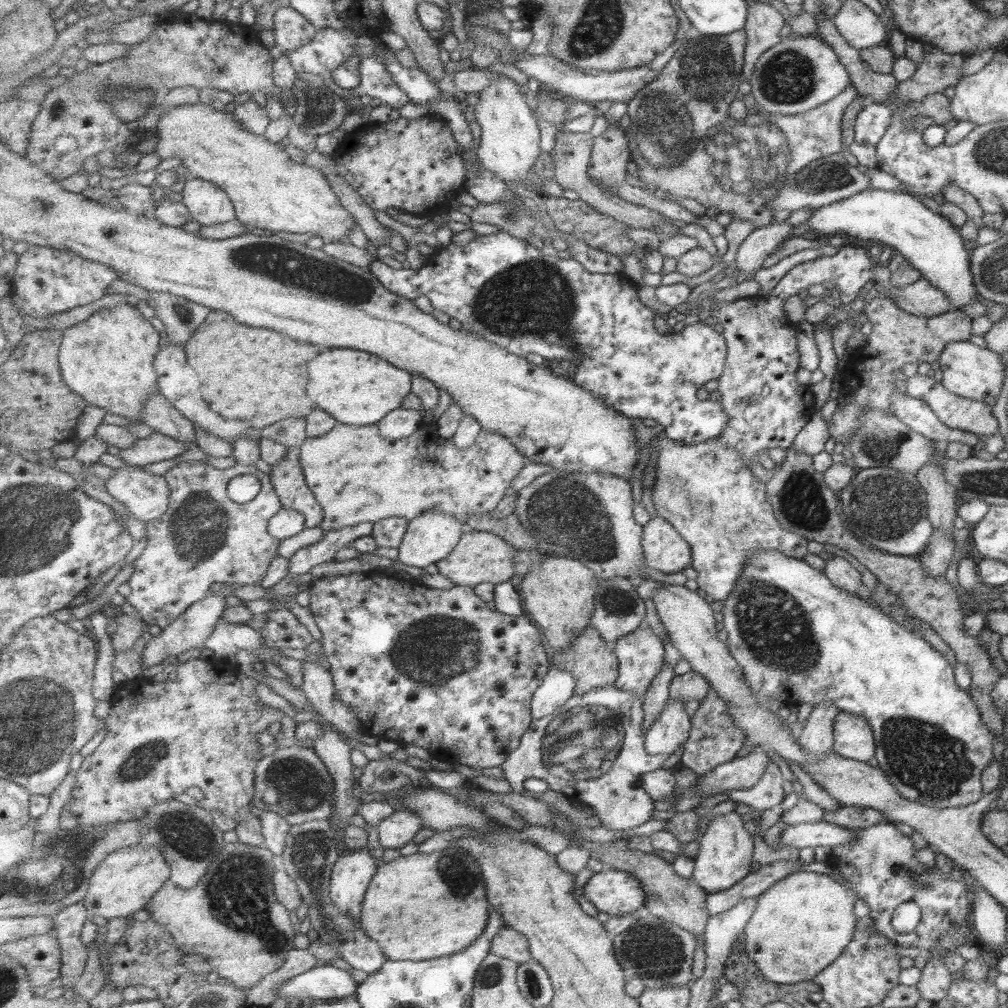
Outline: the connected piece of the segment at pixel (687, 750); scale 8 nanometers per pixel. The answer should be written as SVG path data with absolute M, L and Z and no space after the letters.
M713 688L699 704L691 719L692 729L688 741L684 744L680 764L698 776L715 770L720 764L732 761L735 754L748 743L746 734L736 725L730 704Z

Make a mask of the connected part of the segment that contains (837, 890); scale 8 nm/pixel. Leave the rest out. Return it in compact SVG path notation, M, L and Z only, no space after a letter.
M794 872L769 886L758 897L757 908L743 932L746 936L747 955L761 969L761 976L770 983L780 985L811 980L825 966L830 966L833 960L839 958L843 948L851 942L857 918L852 907L855 899L855 892L845 889L837 880L831 880L829 874Z

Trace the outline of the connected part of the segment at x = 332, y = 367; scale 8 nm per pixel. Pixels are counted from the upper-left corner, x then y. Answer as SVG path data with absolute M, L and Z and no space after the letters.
M333 348L323 352L319 358L309 362L309 398L317 402L319 408L333 414L339 423L365 426L377 424L388 417L393 410L403 408L405 398L412 393L413 375L379 358L378 355L364 352L364 350L349 350L349 348Z

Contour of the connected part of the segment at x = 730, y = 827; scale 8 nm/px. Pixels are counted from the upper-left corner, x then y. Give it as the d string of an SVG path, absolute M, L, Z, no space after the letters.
M733 811L710 818L709 826L698 843L700 848L692 874L694 882L699 883L709 894L732 889L757 868L753 863L753 834L743 826L748 816Z

